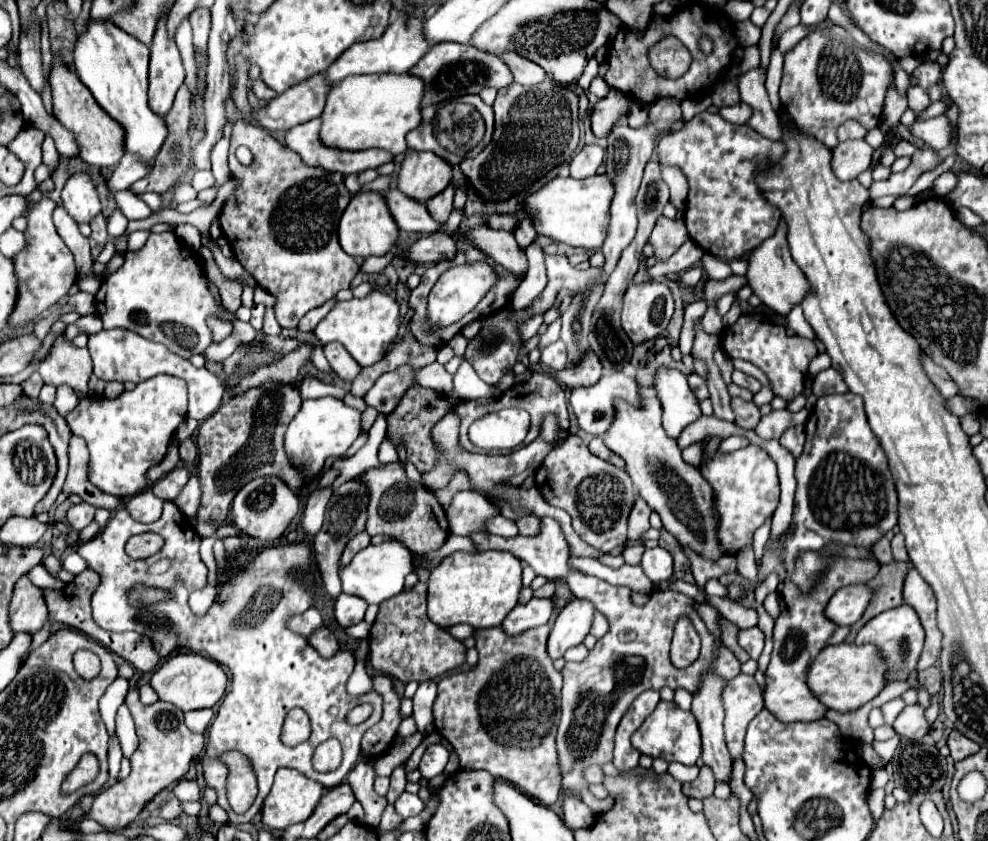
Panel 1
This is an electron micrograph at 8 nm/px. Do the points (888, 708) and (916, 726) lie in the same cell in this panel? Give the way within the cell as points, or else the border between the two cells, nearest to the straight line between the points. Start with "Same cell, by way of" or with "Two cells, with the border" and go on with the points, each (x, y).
Two cells, with the border (892, 726), (894, 720), (897, 719), (897, 717), (903, 712), (903, 709), (906, 706)

